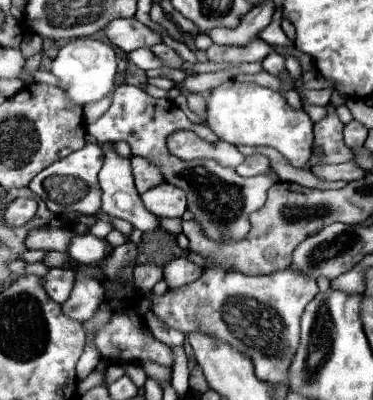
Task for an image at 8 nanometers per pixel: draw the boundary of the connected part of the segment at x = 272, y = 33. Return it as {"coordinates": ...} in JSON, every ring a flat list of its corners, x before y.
{"coordinates":[[276,16,272,20,270,26,266,26,266,30,262,30,262,36,260,36,264,42,268,44,280,44,280,46,292,46,290,38,284,34,284,30,280,28,280,16]]}

